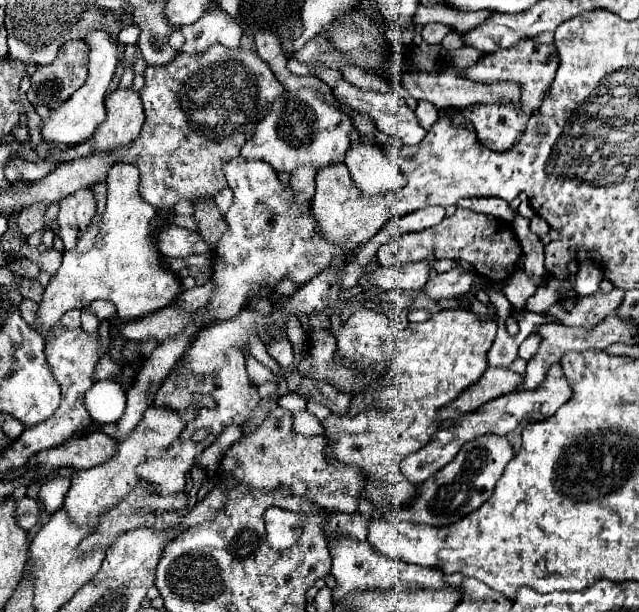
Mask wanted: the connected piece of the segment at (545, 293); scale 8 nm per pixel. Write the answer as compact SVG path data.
M550 279L546 285L540 285L536 289L536 293L524 303L524 311L536 311L536 313L544 313L548 311L556 299L558 299L558 287L572 287L570 281L558 281L558 279Z

